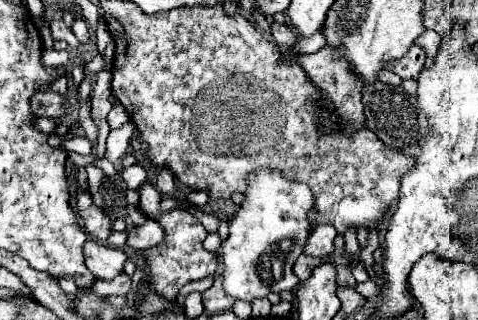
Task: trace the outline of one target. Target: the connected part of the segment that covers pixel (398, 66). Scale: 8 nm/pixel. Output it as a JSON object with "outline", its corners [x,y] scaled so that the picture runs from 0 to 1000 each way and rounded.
{"outline":[[[864,138],[843,181],[814,194],[805,206],[805,219],[826,225],[843,250],[872,250],[877,225],[885,219],[885,200],[889,200],[889,163],[885,163],[885,150],[877,150],[872,138]]]}

